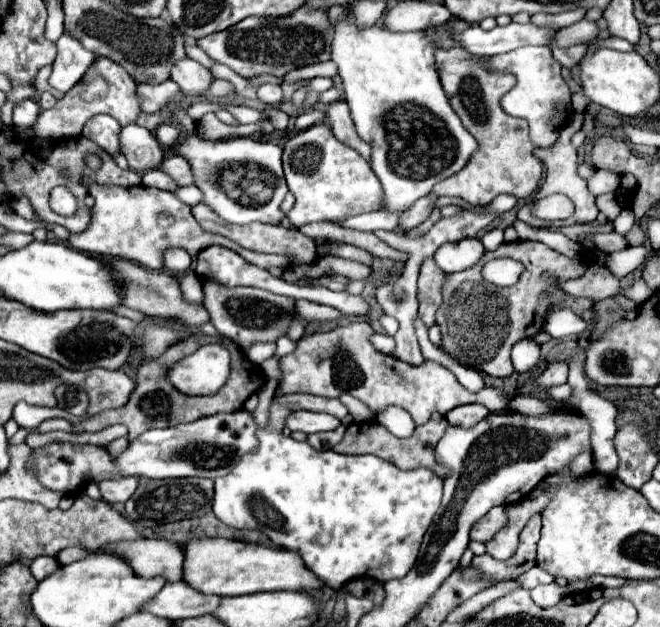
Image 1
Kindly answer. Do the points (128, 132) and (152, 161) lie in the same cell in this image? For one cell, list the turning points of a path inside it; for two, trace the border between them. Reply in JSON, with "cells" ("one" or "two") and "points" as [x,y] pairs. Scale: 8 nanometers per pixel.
{"cells":"one","points":[[147,144]]}

